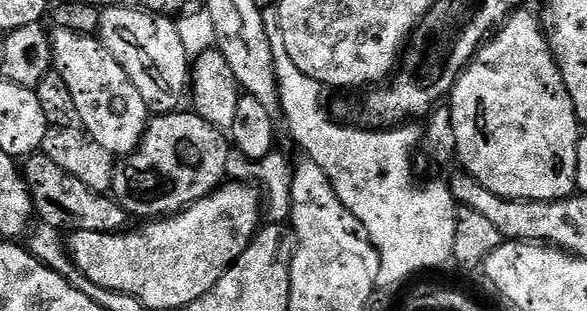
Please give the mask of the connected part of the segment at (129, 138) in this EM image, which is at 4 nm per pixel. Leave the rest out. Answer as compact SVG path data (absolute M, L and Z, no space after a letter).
M54 29L51 34L53 52L52 69L63 76L71 97L75 100L78 123L89 137L94 138L107 152L114 156L130 154L141 142L145 129L149 127L151 111L139 96L139 88L131 84L127 72L107 52L100 37Z

